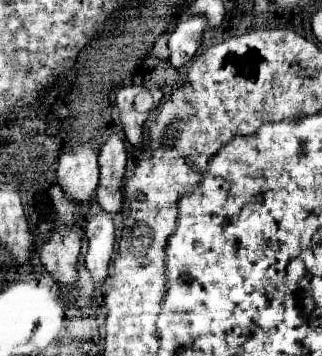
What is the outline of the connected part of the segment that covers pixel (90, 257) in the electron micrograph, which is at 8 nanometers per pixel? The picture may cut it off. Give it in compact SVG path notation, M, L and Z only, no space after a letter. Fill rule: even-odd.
M99 212L89 218L87 228L85 228L87 240L89 240L89 250L85 256L85 266L91 272L91 276L101 282L107 278L107 266L113 256L113 246L115 246L115 224L113 224L113 214L109 212Z

